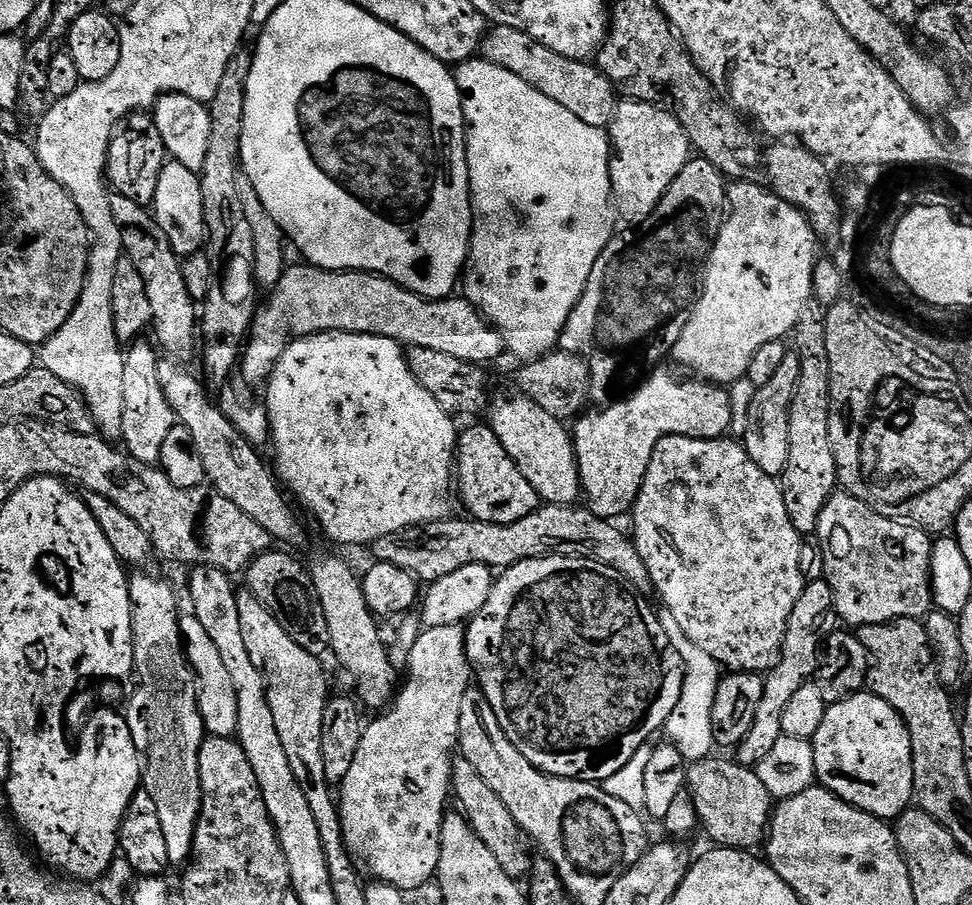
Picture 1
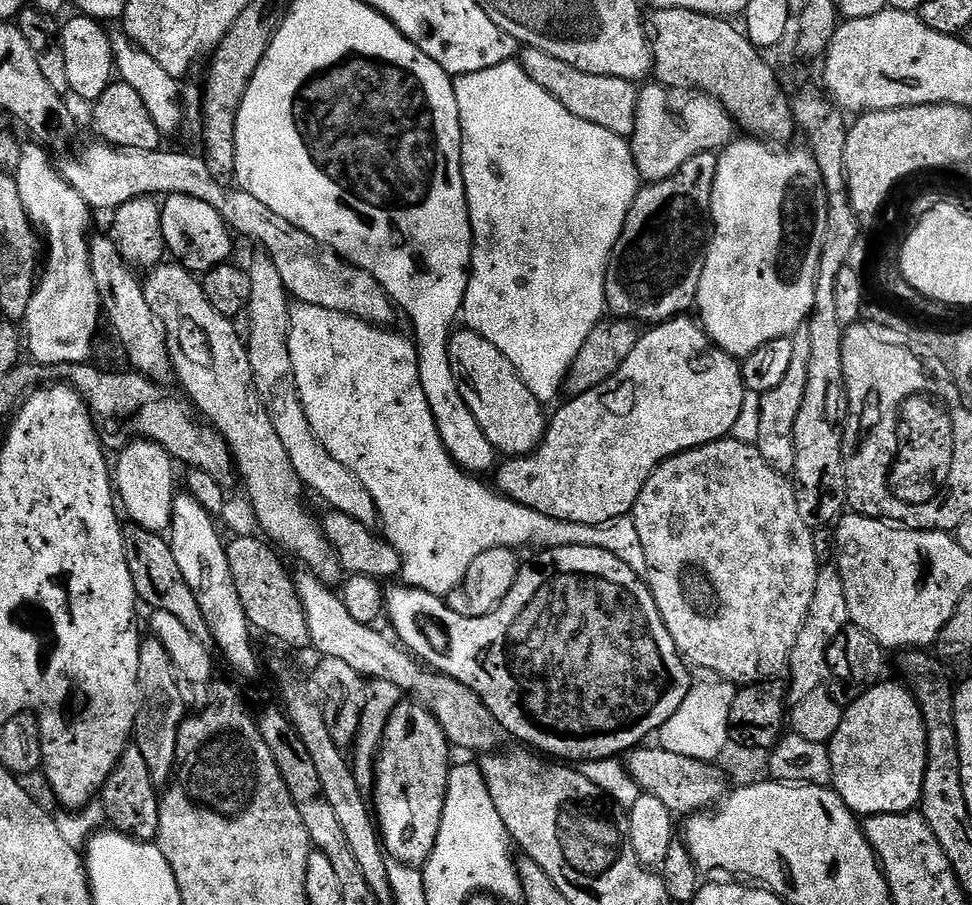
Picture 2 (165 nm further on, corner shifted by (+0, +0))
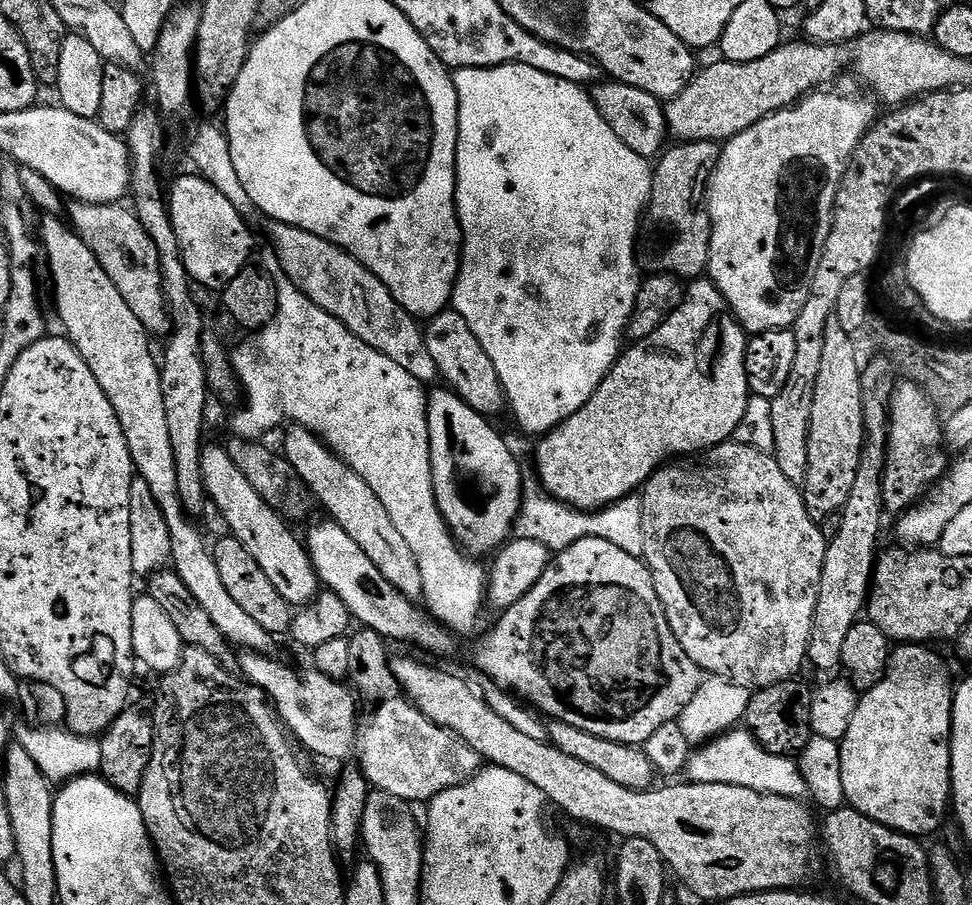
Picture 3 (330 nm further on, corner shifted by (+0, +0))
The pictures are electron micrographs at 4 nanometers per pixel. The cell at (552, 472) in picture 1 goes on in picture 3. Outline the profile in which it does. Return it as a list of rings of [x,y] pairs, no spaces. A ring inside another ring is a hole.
[[[445,310],[431,317],[427,324],[423,329],[426,350],[430,350],[430,358],[434,358],[443,383],[459,394],[475,412],[495,417],[495,412],[506,404],[504,387],[498,378],[498,370],[494,370],[494,362],[490,362],[486,350],[482,350],[482,342],[474,338],[474,330],[470,330],[466,318],[455,310]]]

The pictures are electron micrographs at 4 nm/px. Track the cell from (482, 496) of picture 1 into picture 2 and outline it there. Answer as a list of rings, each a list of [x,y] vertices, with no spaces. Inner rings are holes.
[[[676,316],[649,327],[630,350],[630,358],[609,380],[594,390],[573,395],[553,416],[551,413],[539,447],[529,456],[505,459],[505,464],[495,469],[500,495],[568,524],[609,525],[631,513],[644,482],[659,464],[679,452],[725,439],[742,410],[744,374],[737,357],[716,347],[690,317]]]

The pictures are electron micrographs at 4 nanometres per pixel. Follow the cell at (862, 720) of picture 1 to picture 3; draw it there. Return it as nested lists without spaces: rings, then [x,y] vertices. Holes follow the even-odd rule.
[[[900,644],[891,649],[888,657],[888,671],[884,677],[857,699],[854,719],[850,722],[850,730],[846,730],[843,740],[839,741],[842,754],[842,790],[847,807],[858,810],[866,818],[878,822],[882,826],[892,828],[895,832],[905,832],[908,836],[925,838],[931,832],[940,828],[944,815],[950,812],[950,797],[952,794],[952,697],[954,695],[954,680],[944,665],[944,660],[935,652],[935,647],[928,644]]]

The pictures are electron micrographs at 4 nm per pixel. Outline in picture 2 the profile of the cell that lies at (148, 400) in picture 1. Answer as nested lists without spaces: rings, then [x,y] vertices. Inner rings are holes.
[[[133,439],[128,447],[123,448],[118,453],[117,462],[114,464],[114,491],[122,505],[122,512],[125,517],[132,519],[131,523],[139,528],[141,532],[153,534],[164,534],[172,527],[172,507],[174,498],[178,491],[176,480],[172,477],[172,467],[174,461],[168,455],[168,451],[162,446],[158,446],[152,440]]]

